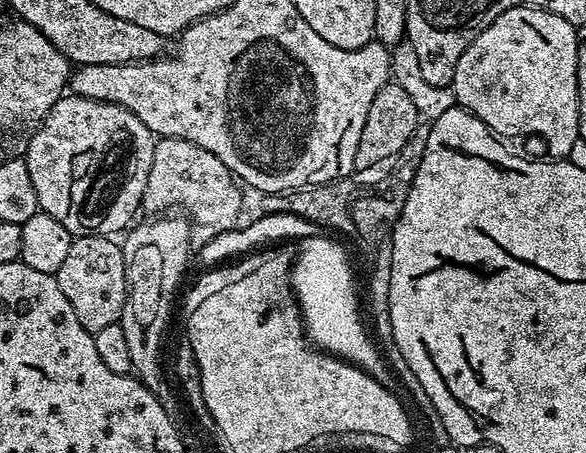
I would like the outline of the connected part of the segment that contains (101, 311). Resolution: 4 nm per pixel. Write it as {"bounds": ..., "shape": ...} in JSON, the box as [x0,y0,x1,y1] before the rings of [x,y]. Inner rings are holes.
{"bounds":[57,236,126,333],"shape":[[[76,236],[57,272],[58,285],[72,306],[80,326],[96,333],[119,323],[126,301],[126,267],[122,245],[109,236]]]}

